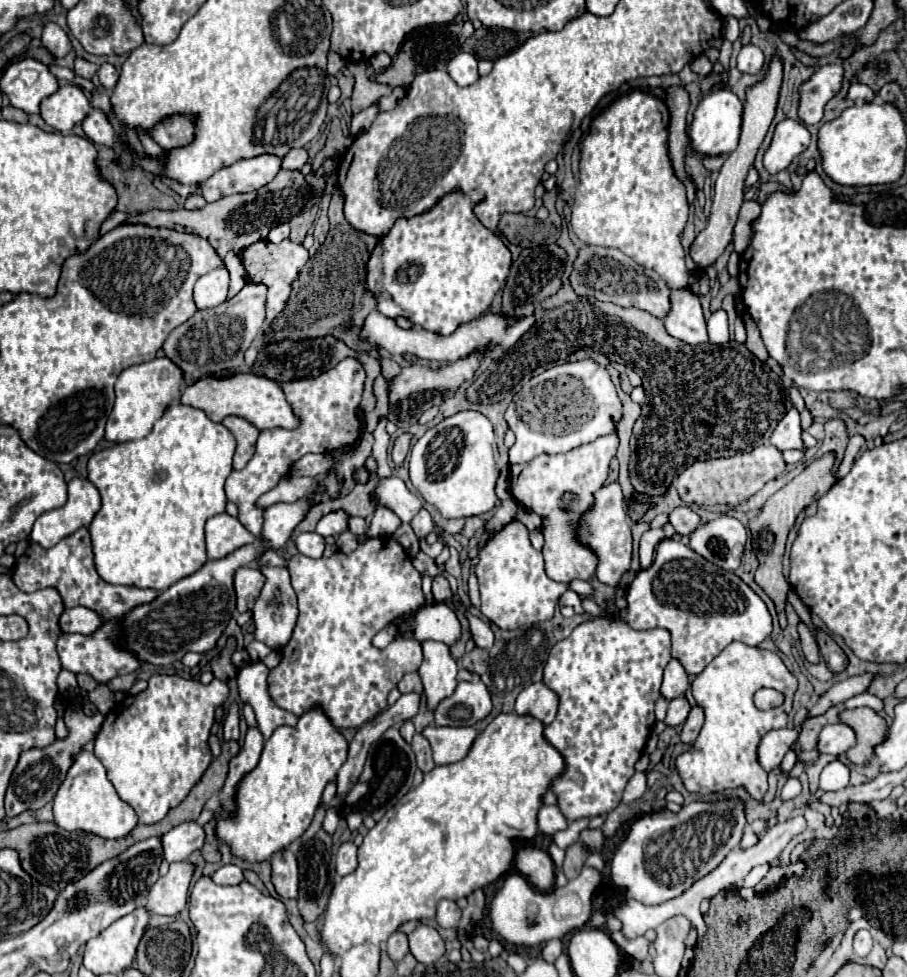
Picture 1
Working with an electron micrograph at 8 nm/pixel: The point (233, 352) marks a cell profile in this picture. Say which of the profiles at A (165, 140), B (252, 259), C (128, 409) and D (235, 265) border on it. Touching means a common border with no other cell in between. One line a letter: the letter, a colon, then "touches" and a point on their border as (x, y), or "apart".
A: apart
B: touches (265, 297)
C: touches (174, 364)
D: touches (239, 292)

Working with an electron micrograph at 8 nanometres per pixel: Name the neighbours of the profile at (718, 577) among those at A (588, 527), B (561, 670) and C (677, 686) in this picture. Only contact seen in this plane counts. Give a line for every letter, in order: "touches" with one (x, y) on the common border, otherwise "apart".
A: touches (625, 601)
B: touches (651, 628)
C: touches (681, 664)

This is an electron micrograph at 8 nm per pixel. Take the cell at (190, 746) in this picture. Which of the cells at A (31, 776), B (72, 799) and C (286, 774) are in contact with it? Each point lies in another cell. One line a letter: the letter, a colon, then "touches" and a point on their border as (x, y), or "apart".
A: touches (99, 728)
B: touches (114, 786)
C: apart

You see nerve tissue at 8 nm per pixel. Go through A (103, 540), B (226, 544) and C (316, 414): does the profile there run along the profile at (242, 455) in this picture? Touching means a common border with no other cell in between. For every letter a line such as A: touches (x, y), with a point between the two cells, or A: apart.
A: touches (235, 442)
B: apart
C: touches (252, 455)

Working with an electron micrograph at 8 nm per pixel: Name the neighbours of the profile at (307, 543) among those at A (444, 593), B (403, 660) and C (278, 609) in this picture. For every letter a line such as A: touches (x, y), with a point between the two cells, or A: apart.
A: apart
B: touches (309, 556)
C: apart

